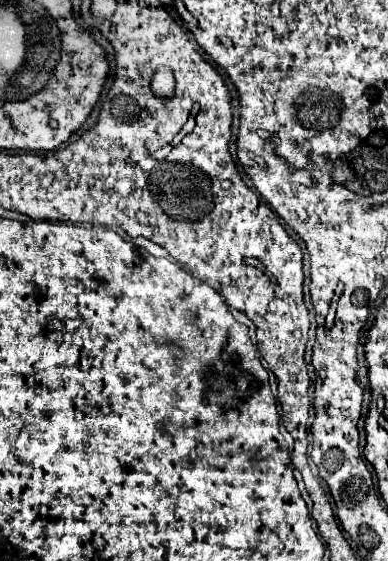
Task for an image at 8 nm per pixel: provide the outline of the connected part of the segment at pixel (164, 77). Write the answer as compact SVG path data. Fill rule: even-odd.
M159 67L155 75L151 77L151 91L155 93L157 99L173 99L173 89L175 89L175 75L171 67Z

